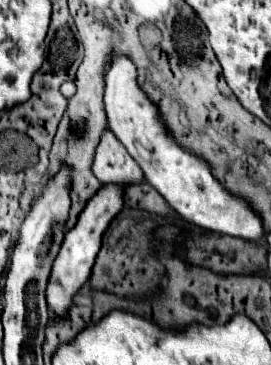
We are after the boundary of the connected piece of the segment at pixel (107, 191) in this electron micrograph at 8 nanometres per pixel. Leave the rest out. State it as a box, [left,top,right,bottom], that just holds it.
[48,184,128,318]

